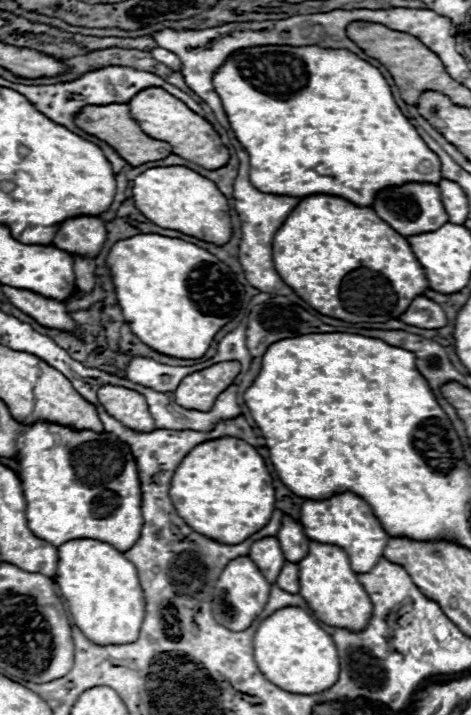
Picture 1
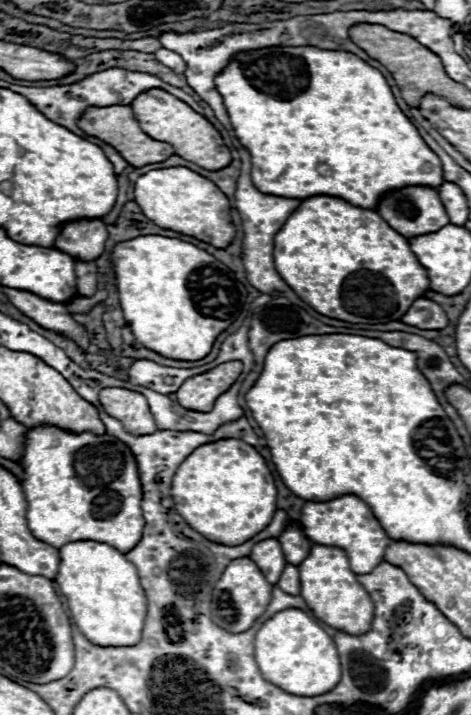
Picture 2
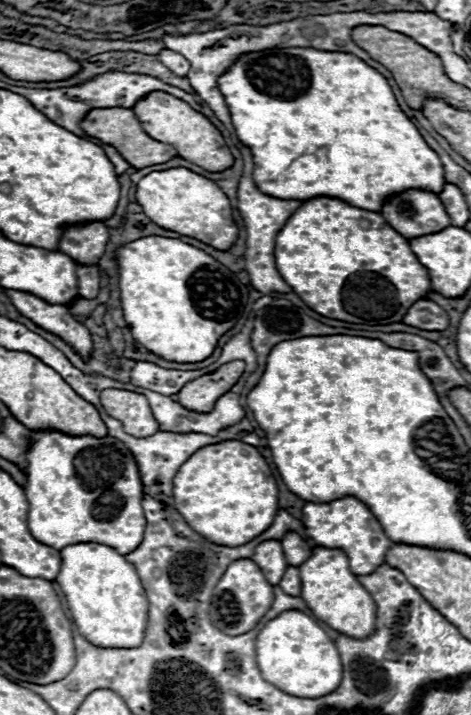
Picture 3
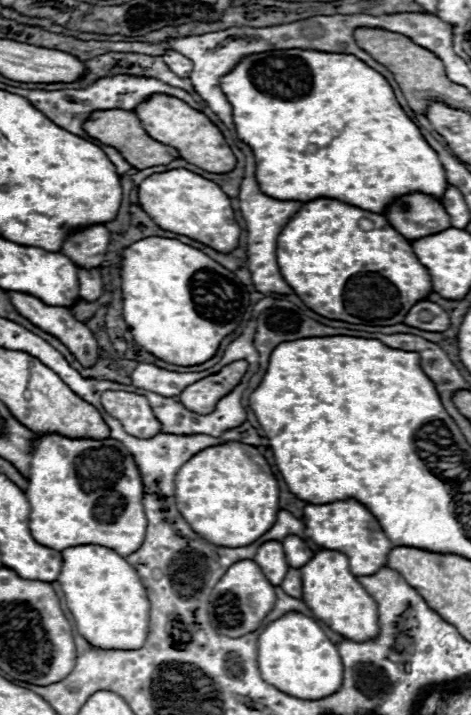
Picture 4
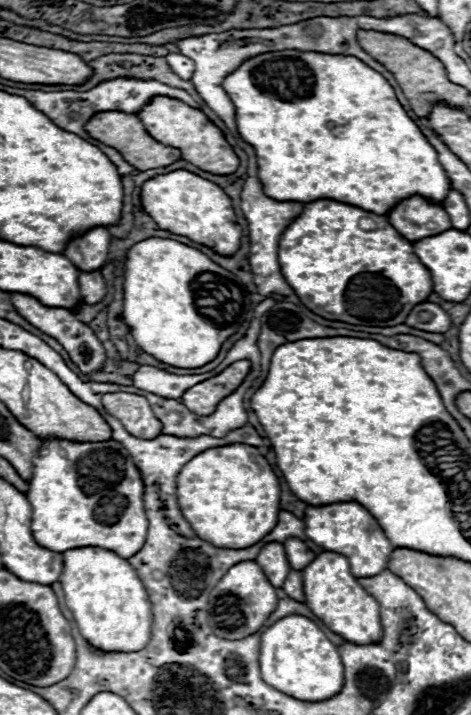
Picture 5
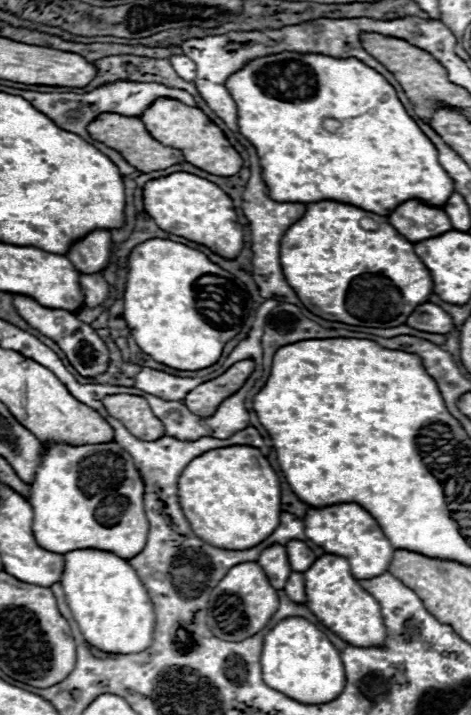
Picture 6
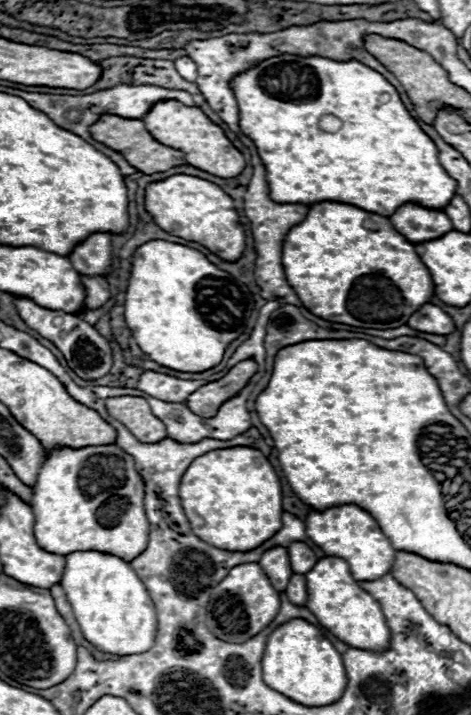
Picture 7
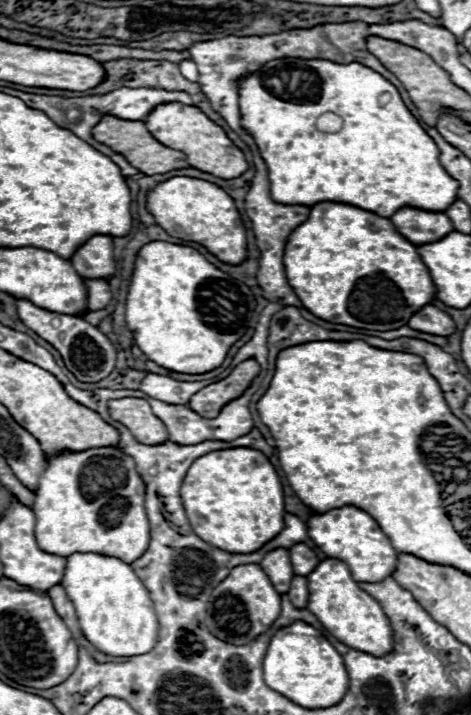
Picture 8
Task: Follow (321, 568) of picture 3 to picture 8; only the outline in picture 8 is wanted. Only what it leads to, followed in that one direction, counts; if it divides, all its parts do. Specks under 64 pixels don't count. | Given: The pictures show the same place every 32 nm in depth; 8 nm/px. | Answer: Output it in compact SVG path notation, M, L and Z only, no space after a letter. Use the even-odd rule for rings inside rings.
M322 560L308 578L308 610L318 618L318 622L336 636L342 644L352 650L368 652L374 656L386 656L394 650L394 632L390 620L382 612L380 604L358 588L348 566L342 560Z

